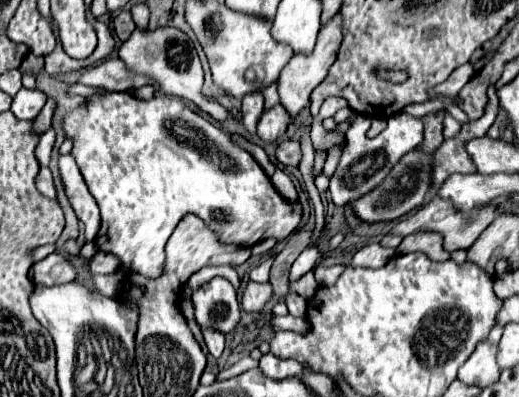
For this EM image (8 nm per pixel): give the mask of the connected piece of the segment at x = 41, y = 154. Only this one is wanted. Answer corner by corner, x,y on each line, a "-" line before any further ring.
49,128
49,130
41,136
41,140
39,140
39,144
37,144
37,150
35,150
37,160
39,160
41,166
49,166
51,152
53,152
53,144
55,144
55,130

